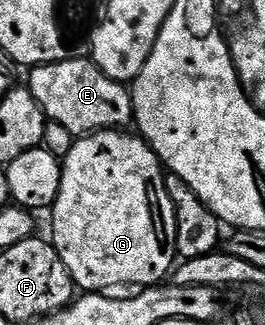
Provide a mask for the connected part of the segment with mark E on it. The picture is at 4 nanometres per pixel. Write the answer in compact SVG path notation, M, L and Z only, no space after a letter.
M67 58L51 64L40 64L29 69L28 87L32 98L41 106L51 124L64 126L76 138L91 132L122 130L134 119L134 97L123 81L108 78L98 69L93 59Z

